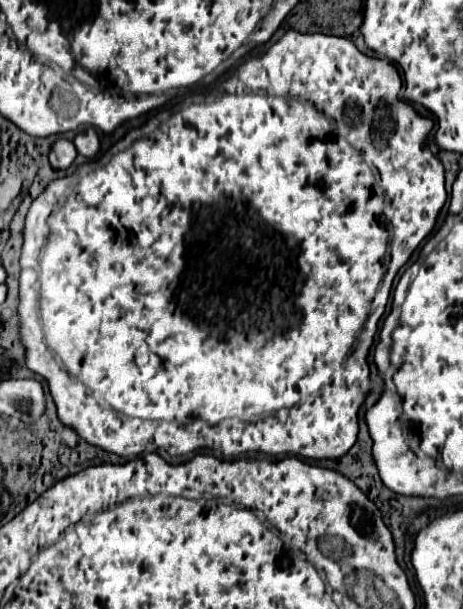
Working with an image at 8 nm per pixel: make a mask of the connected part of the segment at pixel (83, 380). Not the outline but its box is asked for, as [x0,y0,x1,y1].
[19,31,447,459]

